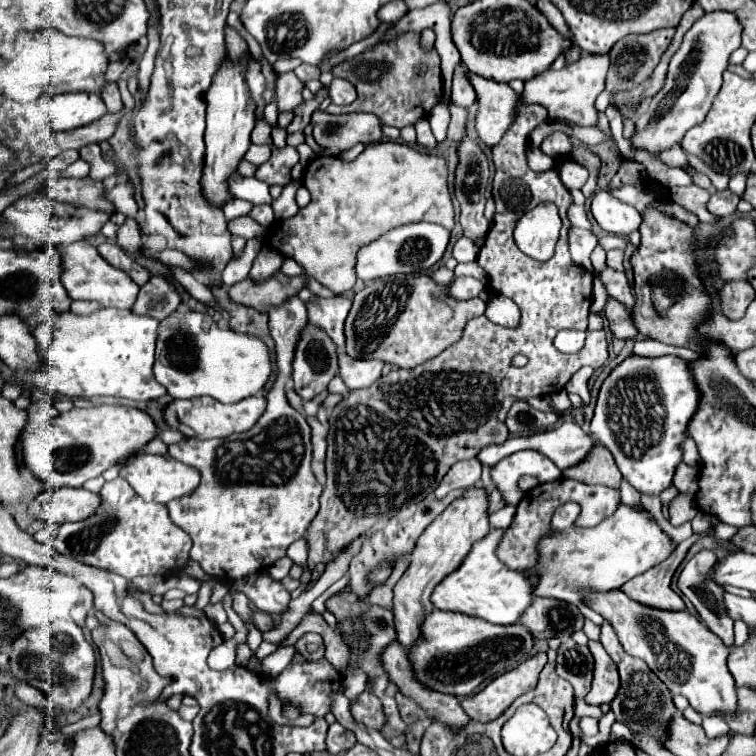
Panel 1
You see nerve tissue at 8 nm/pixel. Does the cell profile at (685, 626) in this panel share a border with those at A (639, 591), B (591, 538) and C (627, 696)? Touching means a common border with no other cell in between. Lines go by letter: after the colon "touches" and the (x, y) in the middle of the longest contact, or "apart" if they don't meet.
A: touches (647, 604)
B: touches (592, 608)
C: touches (638, 658)

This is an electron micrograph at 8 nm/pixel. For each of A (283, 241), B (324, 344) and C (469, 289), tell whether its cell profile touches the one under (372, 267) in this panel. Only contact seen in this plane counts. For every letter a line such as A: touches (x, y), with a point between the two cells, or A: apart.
A: touches (387, 232)
B: apart
C: apart

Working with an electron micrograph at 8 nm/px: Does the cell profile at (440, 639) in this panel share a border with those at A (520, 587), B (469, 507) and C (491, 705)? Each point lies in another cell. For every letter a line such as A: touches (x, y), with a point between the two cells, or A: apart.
A: touches (475, 616)
B: touches (421, 630)
C: touches (509, 670)

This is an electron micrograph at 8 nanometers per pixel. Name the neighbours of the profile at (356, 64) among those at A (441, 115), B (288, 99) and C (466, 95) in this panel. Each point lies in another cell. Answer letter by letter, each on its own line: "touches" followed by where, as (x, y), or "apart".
A: touches (449, 116)
B: apart
C: touches (456, 104)

